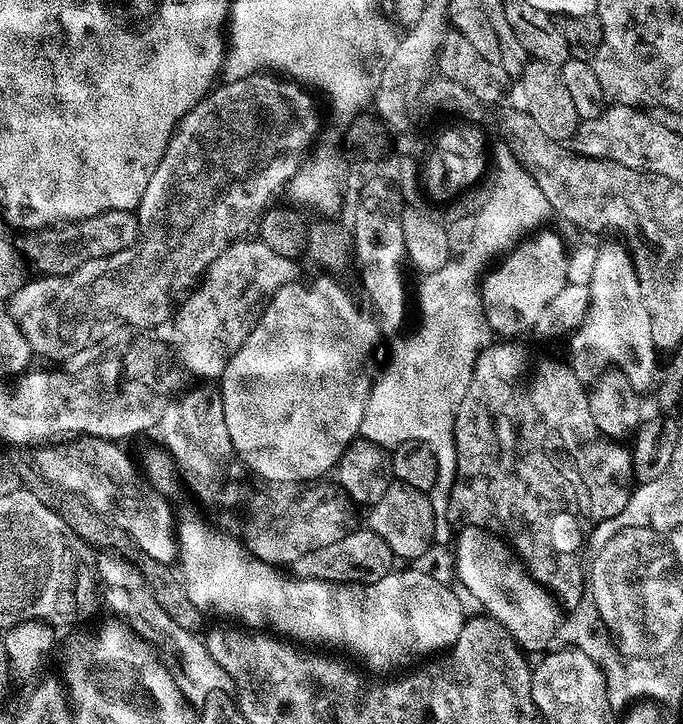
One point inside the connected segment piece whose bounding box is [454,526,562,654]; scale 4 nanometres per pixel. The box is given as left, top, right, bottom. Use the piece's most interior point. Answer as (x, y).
(485, 565)

